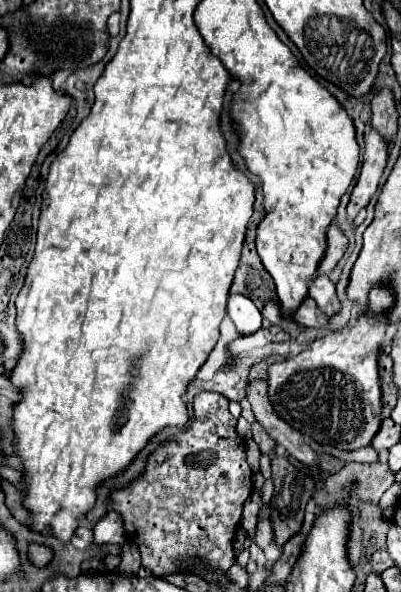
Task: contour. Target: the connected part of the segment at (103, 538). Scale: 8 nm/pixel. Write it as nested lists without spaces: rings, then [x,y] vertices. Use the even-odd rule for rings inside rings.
[[[108,512],[98,524],[92,526],[92,534],[94,534],[94,542],[98,544],[124,544],[126,542],[126,532],[124,532],[124,522],[120,518],[120,514],[116,512]]]

